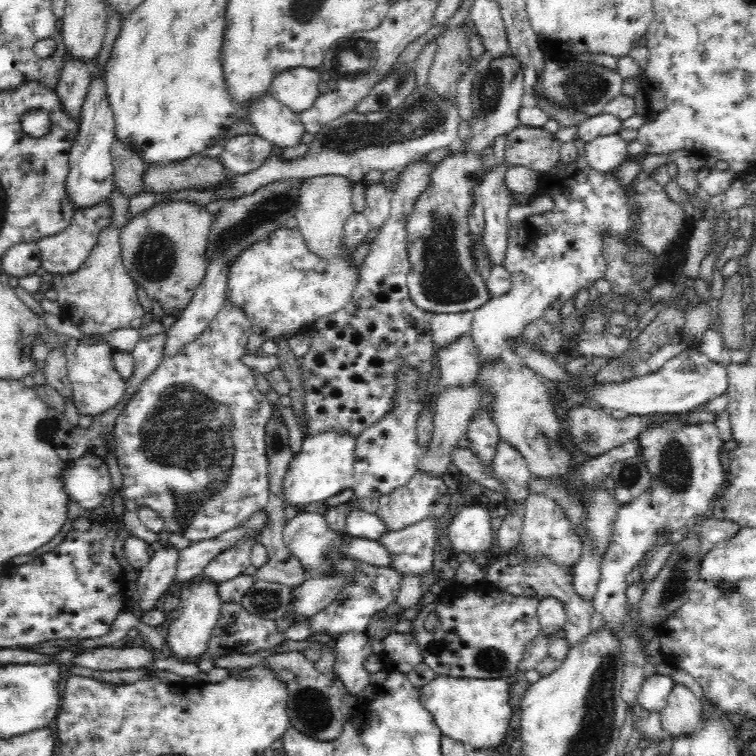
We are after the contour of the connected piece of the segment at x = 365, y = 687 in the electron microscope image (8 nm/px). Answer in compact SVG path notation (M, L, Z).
M342 632L334 641L333 653L335 654L335 676L343 682L347 692L353 696L362 695L371 689L369 684L370 673L364 667L364 662L373 655L372 640L365 632Z

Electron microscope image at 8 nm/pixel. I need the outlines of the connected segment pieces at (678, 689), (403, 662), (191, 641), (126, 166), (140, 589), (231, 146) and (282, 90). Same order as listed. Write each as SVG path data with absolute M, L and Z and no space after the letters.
M674 682L666 708L660 712L662 729L673 739L676 735L691 735L703 727L702 701L685 684Z
M392 632L383 643L384 650L381 655L386 670L398 671L406 675L423 661L422 651L409 633Z
M197 577L180 592L182 614L171 624L163 652L176 657L192 656L192 660L194 656L206 652L208 641L212 638L212 630L221 616L221 606L224 603L220 599L218 586L218 583L208 577Z
M115 138L112 144L114 180L119 189L130 196L140 193L146 163L131 147Z
M168 542L163 549L154 552L148 564L141 569L136 590L140 594L140 610L159 607L159 596L173 580L180 552Z
M253 133L228 138L223 144L226 149L220 159L231 174L248 174L256 170L274 149L270 142Z
M294 68L278 74L266 90L277 101L295 113L302 112L319 95L319 69Z

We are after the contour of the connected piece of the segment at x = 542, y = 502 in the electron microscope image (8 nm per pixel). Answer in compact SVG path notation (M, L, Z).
M528 495L524 501L523 509L525 510L525 518L521 540L522 547L524 547L522 550L525 550L527 558L530 560L534 556L544 554L559 566L566 565L572 570L573 564L578 560L578 556L582 554L581 540L570 521L556 507L556 503L546 497Z

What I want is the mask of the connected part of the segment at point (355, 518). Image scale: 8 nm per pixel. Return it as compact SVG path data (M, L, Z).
M350 498L348 504L348 516L346 516L345 533L354 538L366 538L376 540L384 534L384 523L376 517L376 514L369 514L366 510L359 508L355 498Z

